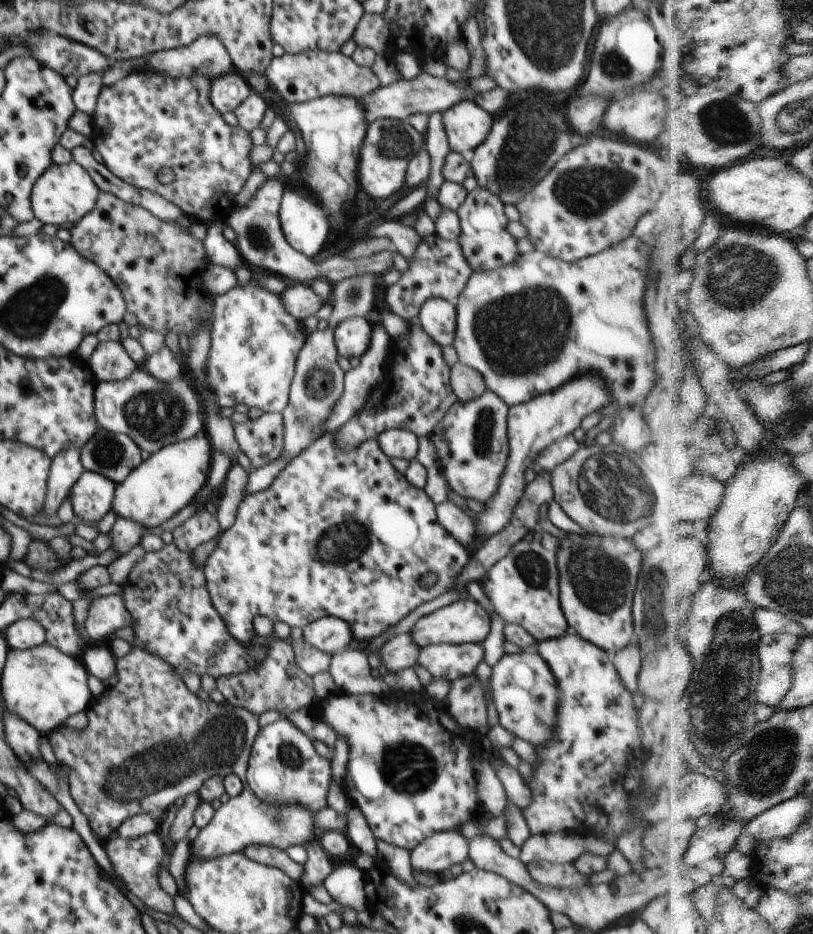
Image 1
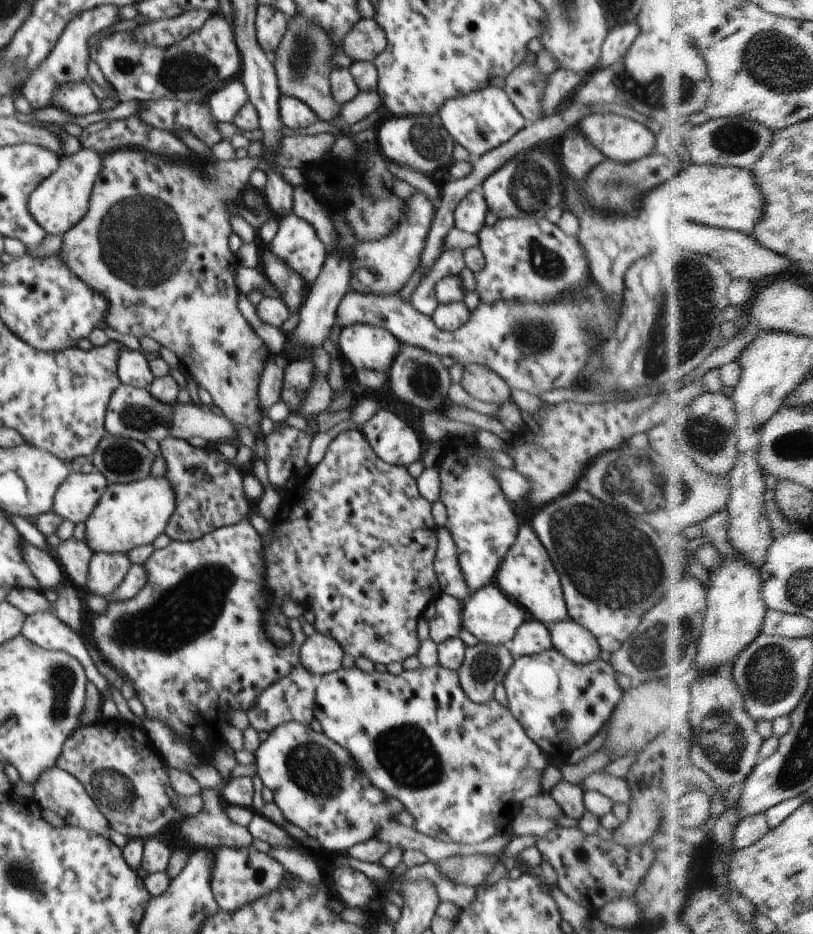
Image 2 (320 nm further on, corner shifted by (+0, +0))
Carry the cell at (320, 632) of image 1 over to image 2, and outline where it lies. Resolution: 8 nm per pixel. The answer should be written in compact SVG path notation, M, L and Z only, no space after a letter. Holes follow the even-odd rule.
M316 631L304 641L299 652L299 665L321 677L342 668L342 656L343 648L336 639Z

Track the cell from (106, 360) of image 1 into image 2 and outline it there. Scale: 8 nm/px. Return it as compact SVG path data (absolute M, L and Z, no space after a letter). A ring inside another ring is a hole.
M124 348L118 359L118 376L122 384L141 389L148 388L155 379L149 361L140 351Z

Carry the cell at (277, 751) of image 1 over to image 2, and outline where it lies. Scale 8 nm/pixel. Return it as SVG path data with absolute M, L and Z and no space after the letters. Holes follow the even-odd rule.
M296 721L277 726L269 732L265 742L261 742L254 752L254 769L263 786L272 790L273 802L280 808L284 818L299 826L308 837L315 838L328 852L344 856L349 848L358 843L374 839L377 832L389 823L398 823L390 811L386 794L366 776L351 757L349 750L342 748L324 733Z

